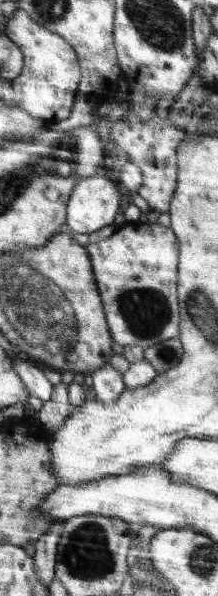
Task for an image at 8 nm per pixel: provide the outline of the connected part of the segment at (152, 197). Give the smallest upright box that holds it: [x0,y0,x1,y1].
[111,110,186,213]

